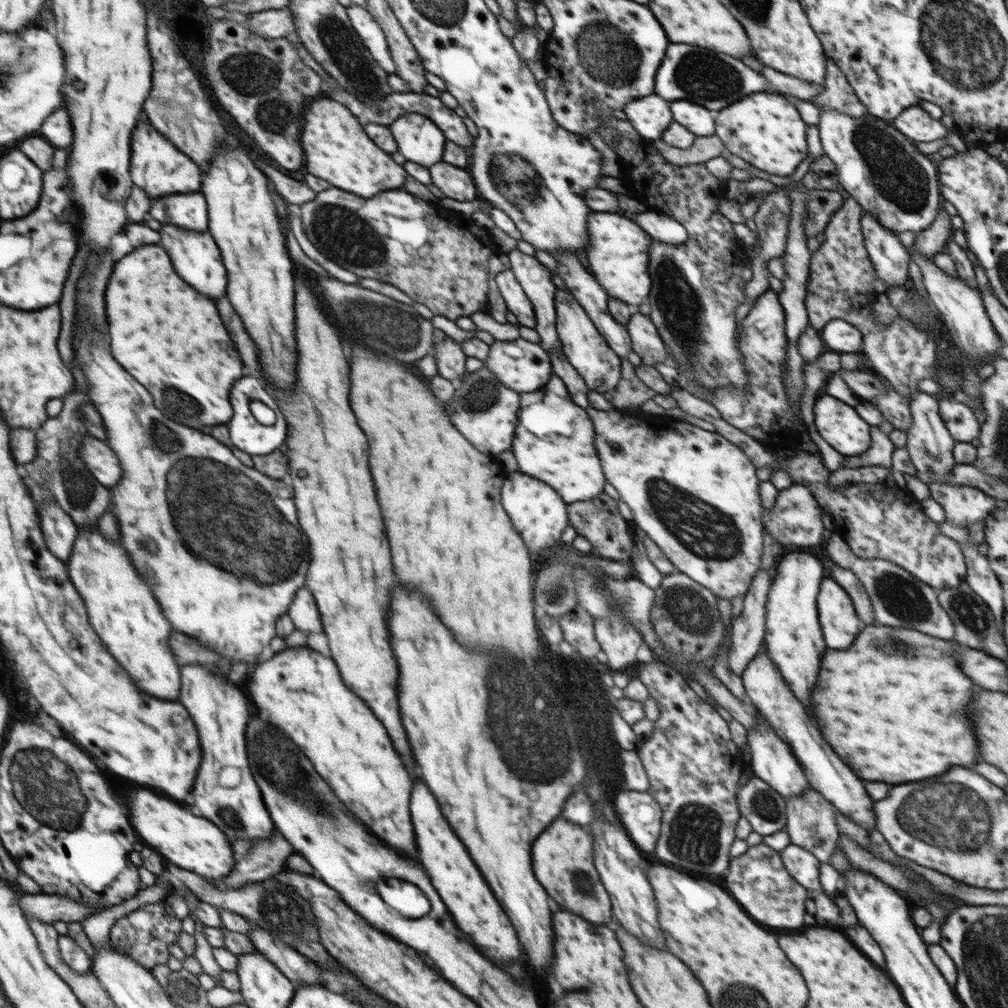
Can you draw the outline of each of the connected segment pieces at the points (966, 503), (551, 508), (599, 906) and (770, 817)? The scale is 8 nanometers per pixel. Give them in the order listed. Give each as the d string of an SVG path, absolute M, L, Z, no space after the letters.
M929 482L930 496L945 508L944 521L970 526L986 519L996 507L996 499L983 490L970 485L954 485L948 489L943 484Z
M518 470L507 474L504 486L501 488L502 506L508 512L514 528L528 545L527 548L541 553L545 548L557 544L562 531L569 524L567 502L564 502L558 492L552 490L548 484L532 476L524 476Z
M566 820L552 822L532 844L532 864L538 882L566 910L596 922L610 922L611 898L608 898L593 863L592 836Z
M756 776L737 791L737 806L752 830L762 837L771 836L786 826L786 798Z

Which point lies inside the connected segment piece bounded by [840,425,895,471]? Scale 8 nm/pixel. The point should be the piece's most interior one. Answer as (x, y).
(879, 453)

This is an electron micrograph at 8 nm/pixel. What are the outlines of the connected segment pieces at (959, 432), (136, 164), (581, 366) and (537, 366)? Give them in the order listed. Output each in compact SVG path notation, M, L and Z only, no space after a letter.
M949 395L939 396L939 413L949 433L958 442L972 442L979 438L981 424L967 404L955 401Z
M140 123L132 131L132 162L130 178L138 188L144 189L152 200L169 194L202 192L202 177L198 164L187 153L180 152L164 134L158 132L151 123Z
M557 289L555 309L557 312L555 325L561 340L562 352L568 363L577 370L589 390L599 393L614 390L621 377L622 358L618 357L614 350L611 350L606 339L600 334L586 311L573 298L571 293Z
M522 337L513 341L494 341L483 364L500 384L522 395L539 393L553 373L549 354L544 352L540 344L529 342Z

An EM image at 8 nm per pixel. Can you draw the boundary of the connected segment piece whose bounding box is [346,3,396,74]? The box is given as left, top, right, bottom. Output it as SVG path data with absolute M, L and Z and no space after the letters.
M352 3L346 7L351 26L362 39L369 54L380 65L382 71L388 74L396 73L396 65L392 60L390 49L382 28L374 17L366 10L365 6Z

